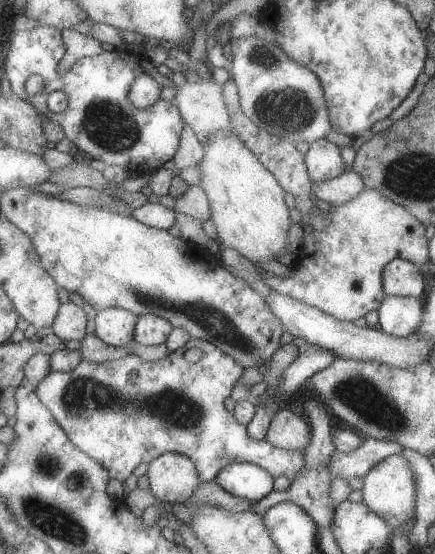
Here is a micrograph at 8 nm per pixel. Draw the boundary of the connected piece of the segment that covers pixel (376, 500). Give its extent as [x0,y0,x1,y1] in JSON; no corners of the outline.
[360,454,415,532]

